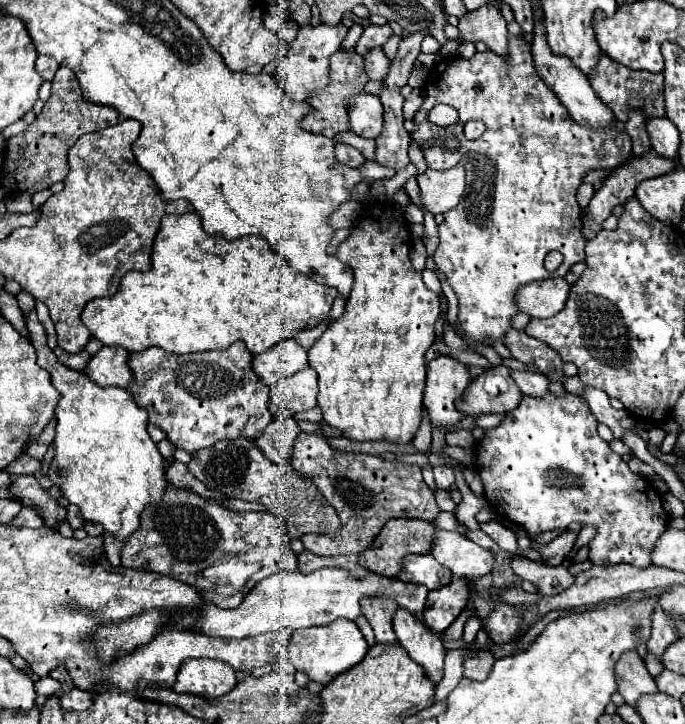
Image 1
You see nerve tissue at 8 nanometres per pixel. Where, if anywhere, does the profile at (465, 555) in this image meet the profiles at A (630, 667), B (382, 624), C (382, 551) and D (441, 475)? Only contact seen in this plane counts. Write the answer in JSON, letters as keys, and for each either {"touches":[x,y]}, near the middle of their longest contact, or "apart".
{"A":"apart","B":"apart","C":{"touches":[432,541]},"D":"apart"}

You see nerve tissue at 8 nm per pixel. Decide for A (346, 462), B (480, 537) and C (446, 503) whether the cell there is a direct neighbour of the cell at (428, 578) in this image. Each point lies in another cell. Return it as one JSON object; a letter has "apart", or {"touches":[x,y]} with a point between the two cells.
{"A":"apart","B":"apart","C":"apart"}

